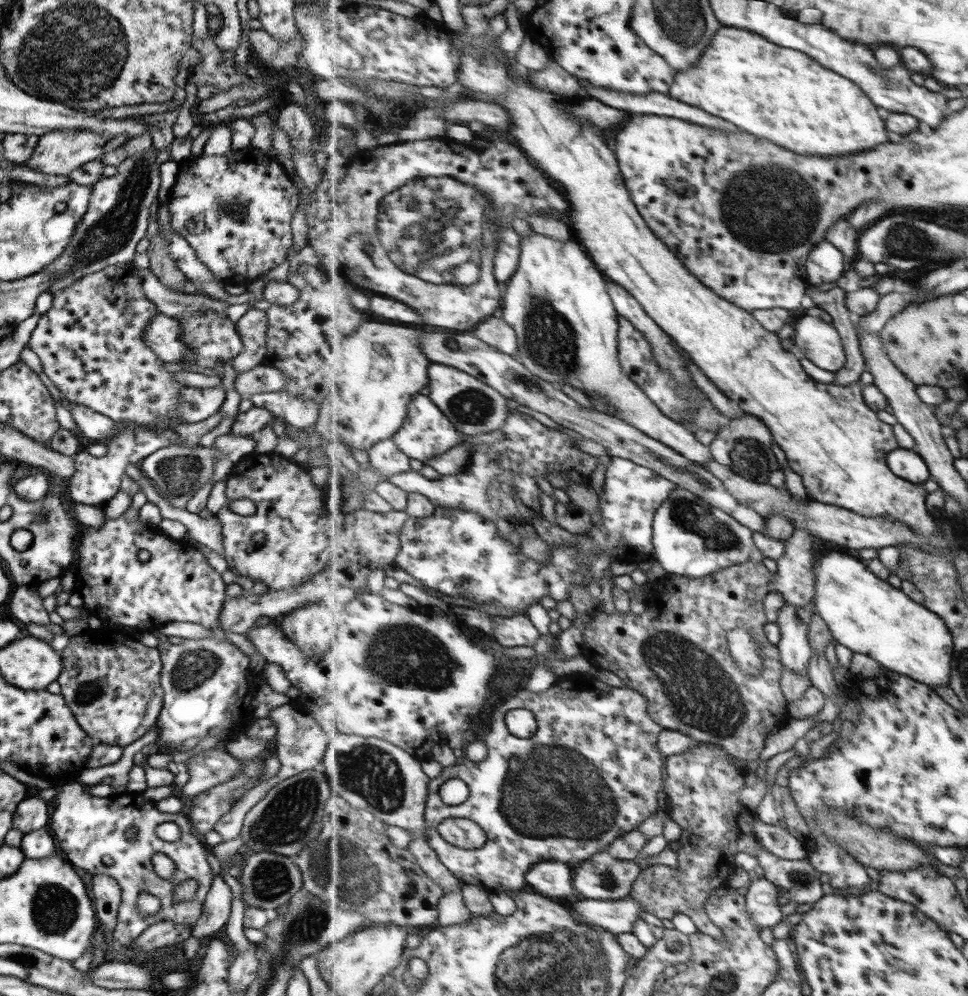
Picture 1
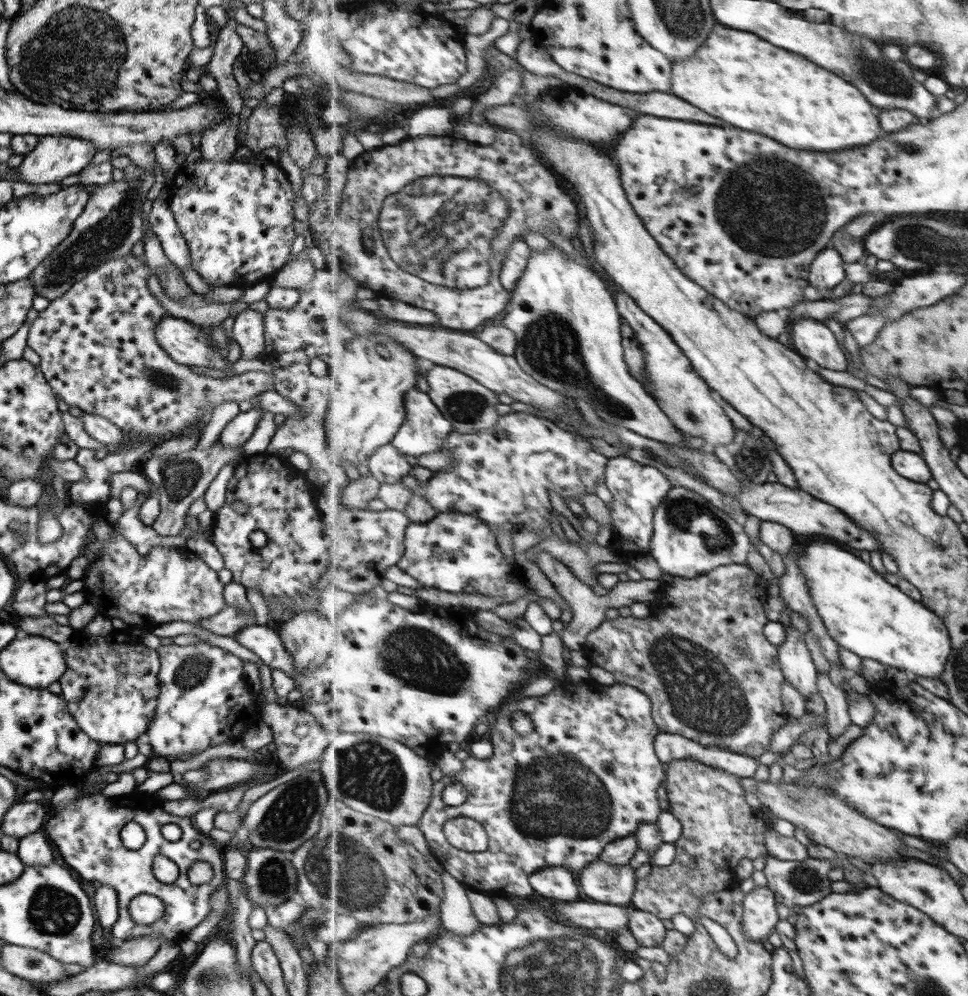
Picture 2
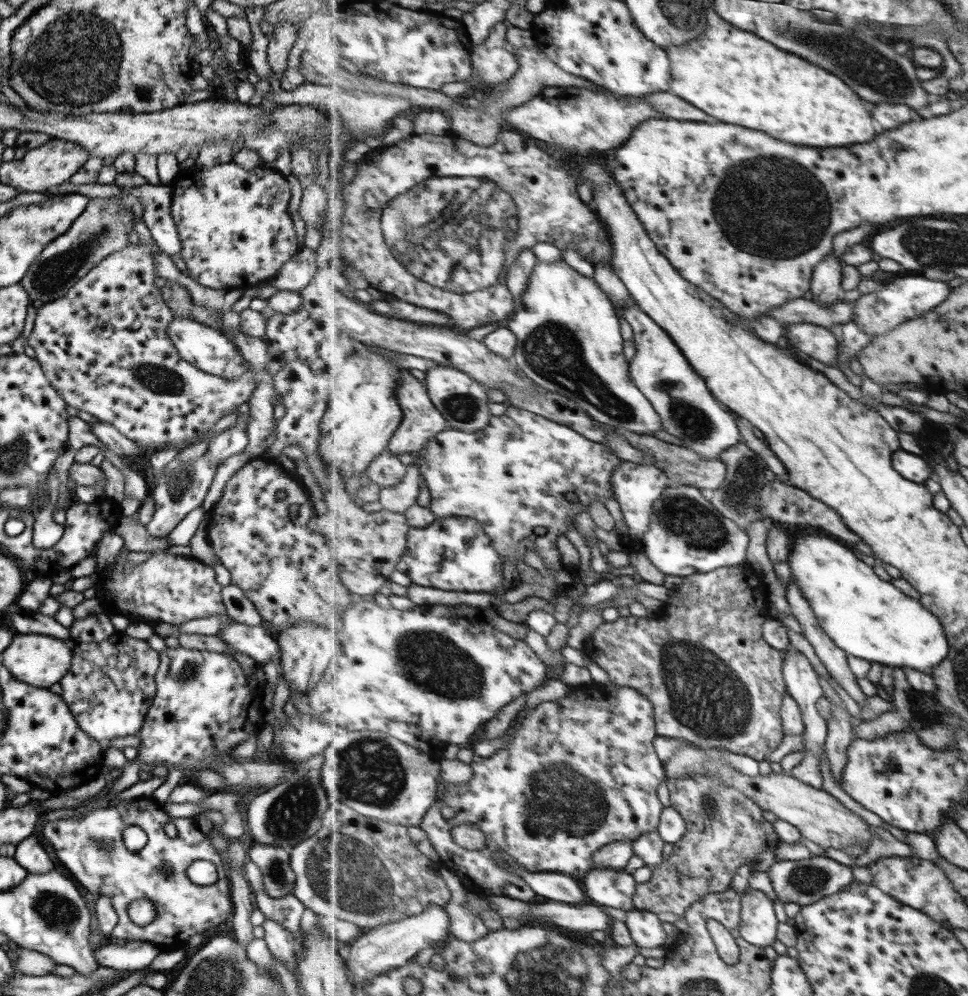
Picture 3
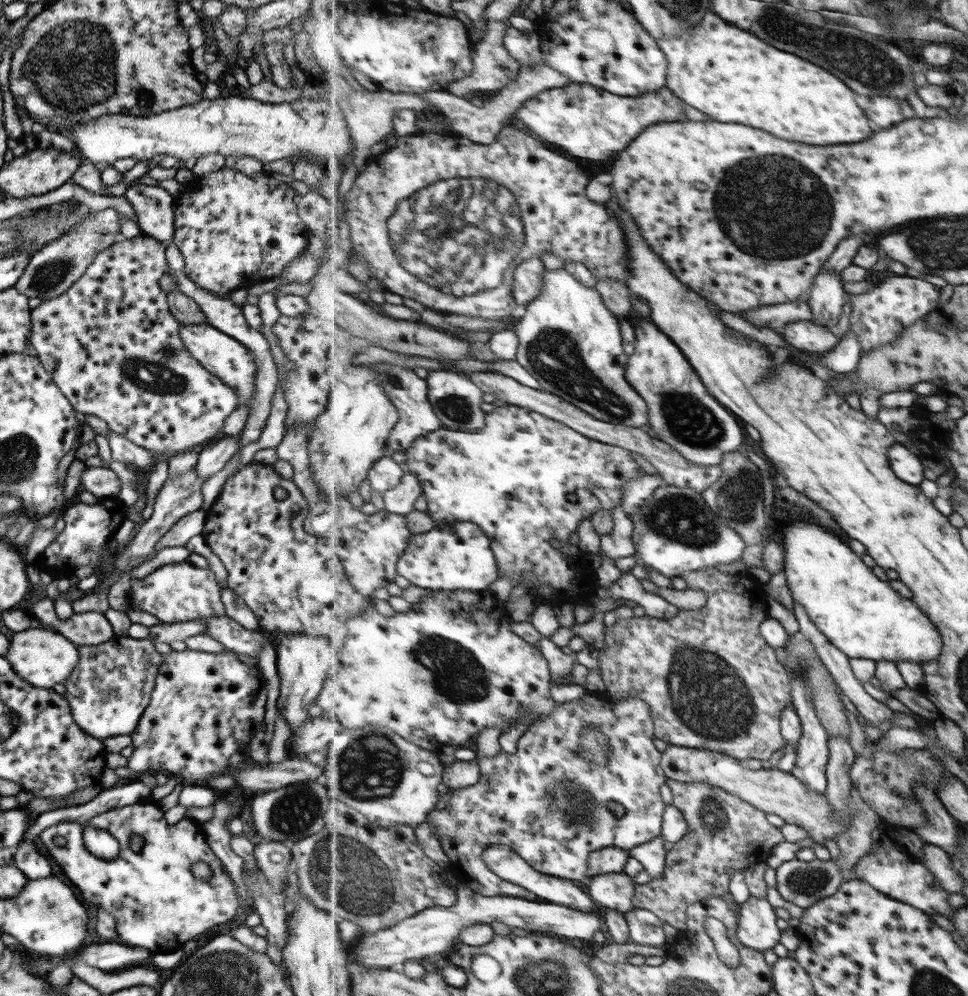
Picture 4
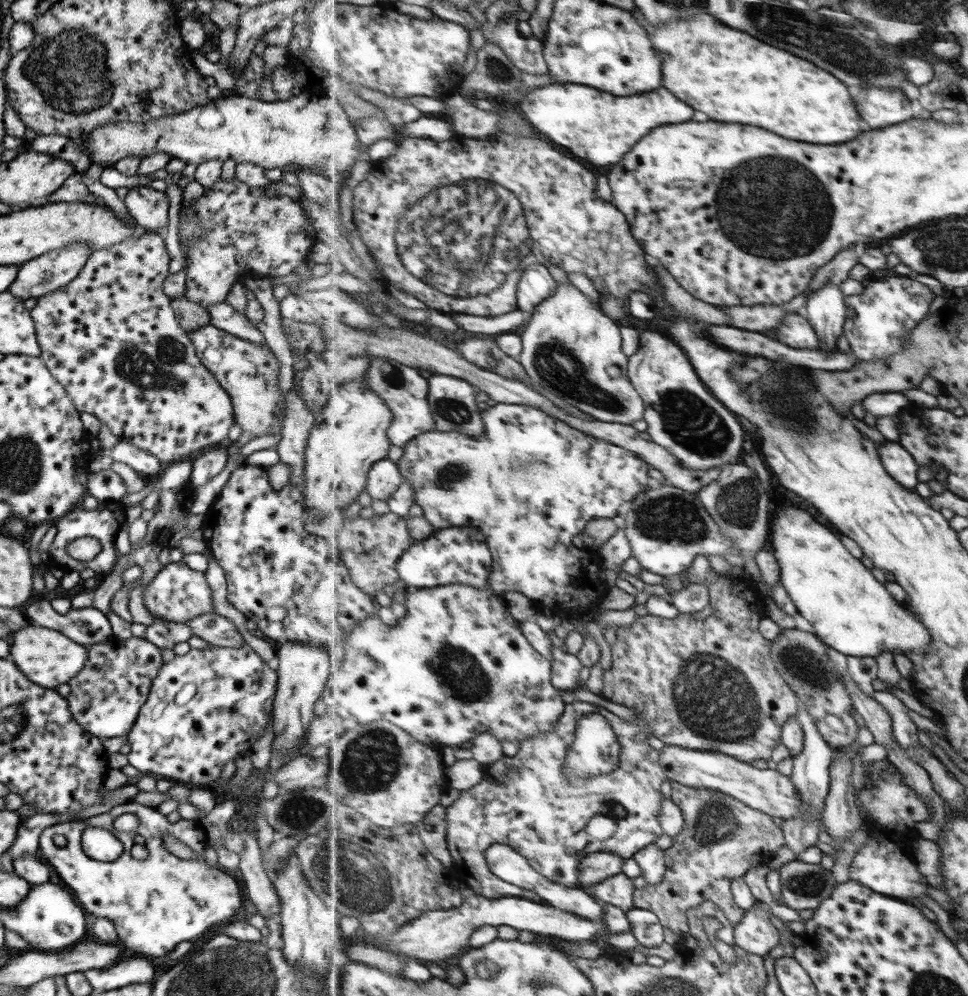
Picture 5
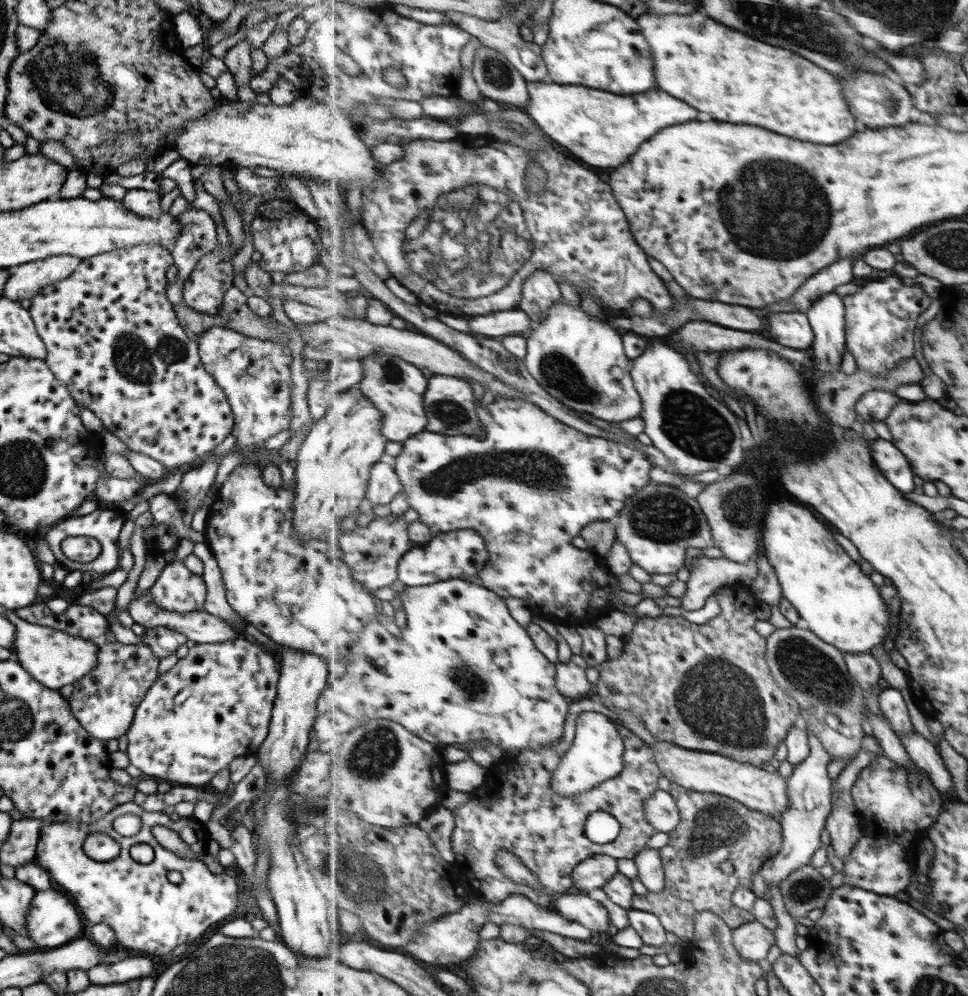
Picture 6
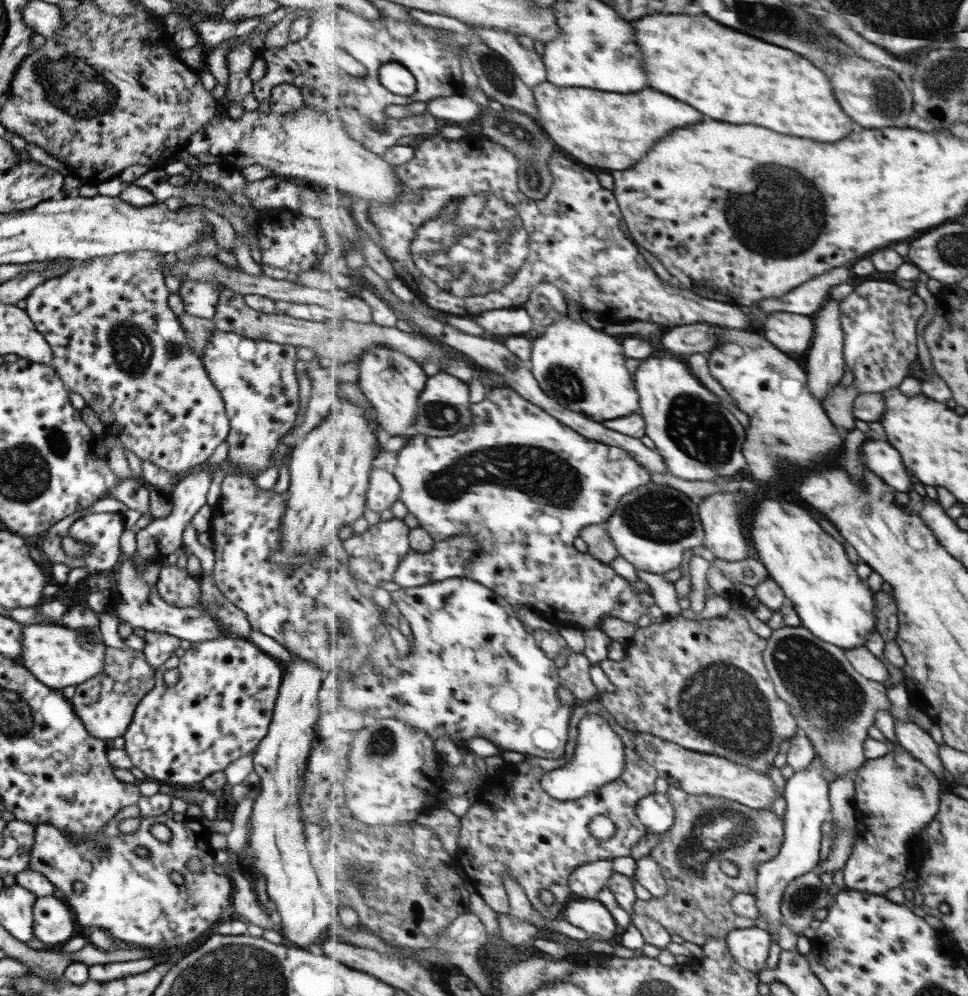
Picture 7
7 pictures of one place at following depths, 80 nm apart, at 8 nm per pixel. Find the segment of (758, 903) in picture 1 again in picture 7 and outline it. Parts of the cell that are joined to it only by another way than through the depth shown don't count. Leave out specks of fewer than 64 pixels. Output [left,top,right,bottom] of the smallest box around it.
[728,927,775,972]

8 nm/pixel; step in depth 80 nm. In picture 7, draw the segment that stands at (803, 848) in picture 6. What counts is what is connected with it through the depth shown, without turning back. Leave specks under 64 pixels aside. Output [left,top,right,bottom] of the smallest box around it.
[757,757,833,940]

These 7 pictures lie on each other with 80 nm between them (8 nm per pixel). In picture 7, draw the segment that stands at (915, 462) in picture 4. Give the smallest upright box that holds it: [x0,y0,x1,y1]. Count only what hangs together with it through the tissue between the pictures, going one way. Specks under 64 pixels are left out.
[863,440,911,492]

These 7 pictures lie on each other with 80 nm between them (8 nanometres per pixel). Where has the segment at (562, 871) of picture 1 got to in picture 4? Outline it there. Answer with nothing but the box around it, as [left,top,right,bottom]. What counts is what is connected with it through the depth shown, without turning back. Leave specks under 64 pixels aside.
[484,845,600,912]

